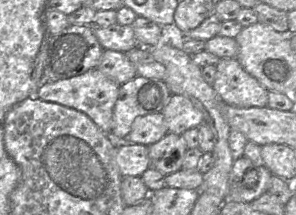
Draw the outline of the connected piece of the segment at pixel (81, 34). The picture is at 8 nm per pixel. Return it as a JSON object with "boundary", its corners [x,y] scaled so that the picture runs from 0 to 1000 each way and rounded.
{"boundary":[[[236,116],[199,158],[169,163],[135,400],[331,316],[348,237],[304,116]]]}

